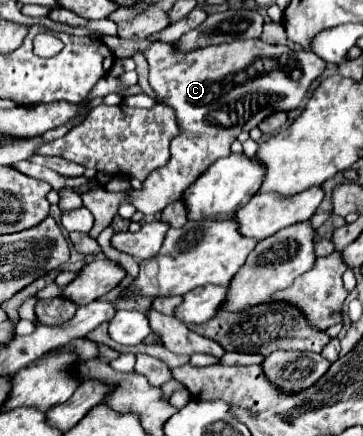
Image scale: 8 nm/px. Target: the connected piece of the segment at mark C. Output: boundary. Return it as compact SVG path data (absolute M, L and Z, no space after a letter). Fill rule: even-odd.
M245 39L245 41L233 41L233 43L225 43L225 45L209 45L209 47L201 47L201 49L193 49L193 51L177 51L173 45L169 45L169 43L163 43L163 41L155 41L147 51L145 51L145 57L147 57L147 61L149 61L149 83L151 83L151 87L153 87L153 91L155 91L155 95L157 95L157 101L159 103L165 103L165 105L169 105L173 111L175 111L175 115L177 115L177 125L181 127L181 133L177 135L177 137L173 137L173 141L171 141L171 159L169 159L169 163L163 167L163 169L155 169L155 173L149 173L149 177L147 177L147 181L143 181L143 185L141 185L141 189L131 189L131 191L125 191L125 193L111 193L111 191L107 191L103 185L97 185L97 187L91 187L91 189L87 189L85 193L81 193L81 199L83 199L83 205L93 213L93 217L95 217L95 227L89 231L93 237L97 237L101 233L101 229L103 227L107 227L109 223L111 223L111 219L117 215L117 209L119 209L119 205L123 205L123 203L131 203L131 205L135 205L137 207L137 211L141 211L141 213L145 213L145 215L155 215L155 213L161 213L163 209L165 209L165 205L169 205L169 203L175 203L179 197L181 197L181 193L211 165L211 163L215 163L219 157L227 157L227 155L231 155L231 143L243 133L243 131L251 131L253 127L257 127L265 117L269 117L271 113L277 113L277 111L293 111L293 109L297 109L299 107L299 103L303 101L303 97L307 95L307 91L309 91L309 87L311 87L311 83L325 71L325 61L323 59L319 59L315 53L311 53L311 51L293 51L291 47L287 47L287 45L271 45L271 43L265 43L263 39ZM263 59L273 59L273 61L279 61L279 65L275 65L271 71L261 71L263 67L259 65ZM251 65L259 65L259 67L255 67L255 71L257 73L249 73L247 75L247 69L251 71ZM237 75L243 75L243 81L241 83L231 83L229 85L229 81L235 81L235 77ZM213 111L225 111L225 113L231 113L231 119L233 119L233 123L231 125L219 125L219 123L215 123L213 119L211 119L211 113Z

